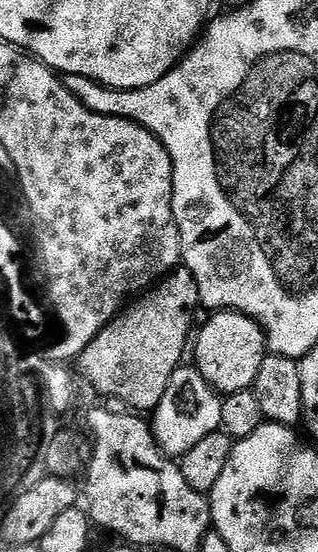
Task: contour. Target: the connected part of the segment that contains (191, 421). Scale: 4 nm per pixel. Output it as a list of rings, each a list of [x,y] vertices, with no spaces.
[[[182,364],[171,375],[167,391],[151,413],[151,428],[162,453],[173,459],[184,458],[207,435],[221,429],[221,402],[216,389],[203,379],[192,364]]]

